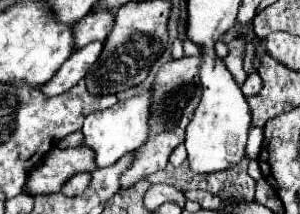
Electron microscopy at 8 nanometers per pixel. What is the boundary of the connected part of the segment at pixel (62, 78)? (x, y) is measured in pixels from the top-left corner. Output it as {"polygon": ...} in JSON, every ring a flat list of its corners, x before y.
{"polygon":[[91,42,85,48,73,52,65,64,57,70,57,74,41,86,41,92,45,98,53,98,59,94,65,94,67,90,71,90,91,68,91,64,97,60,97,56,101,54,101,46,103,42]]}

